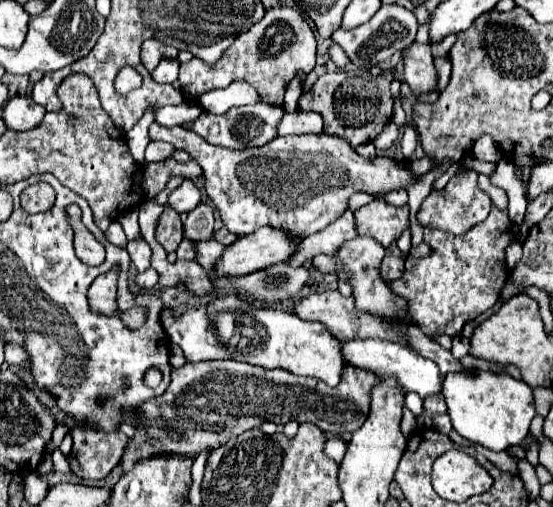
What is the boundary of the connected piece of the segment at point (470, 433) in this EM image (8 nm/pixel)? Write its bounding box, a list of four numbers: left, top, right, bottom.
[442,371,534,453]

